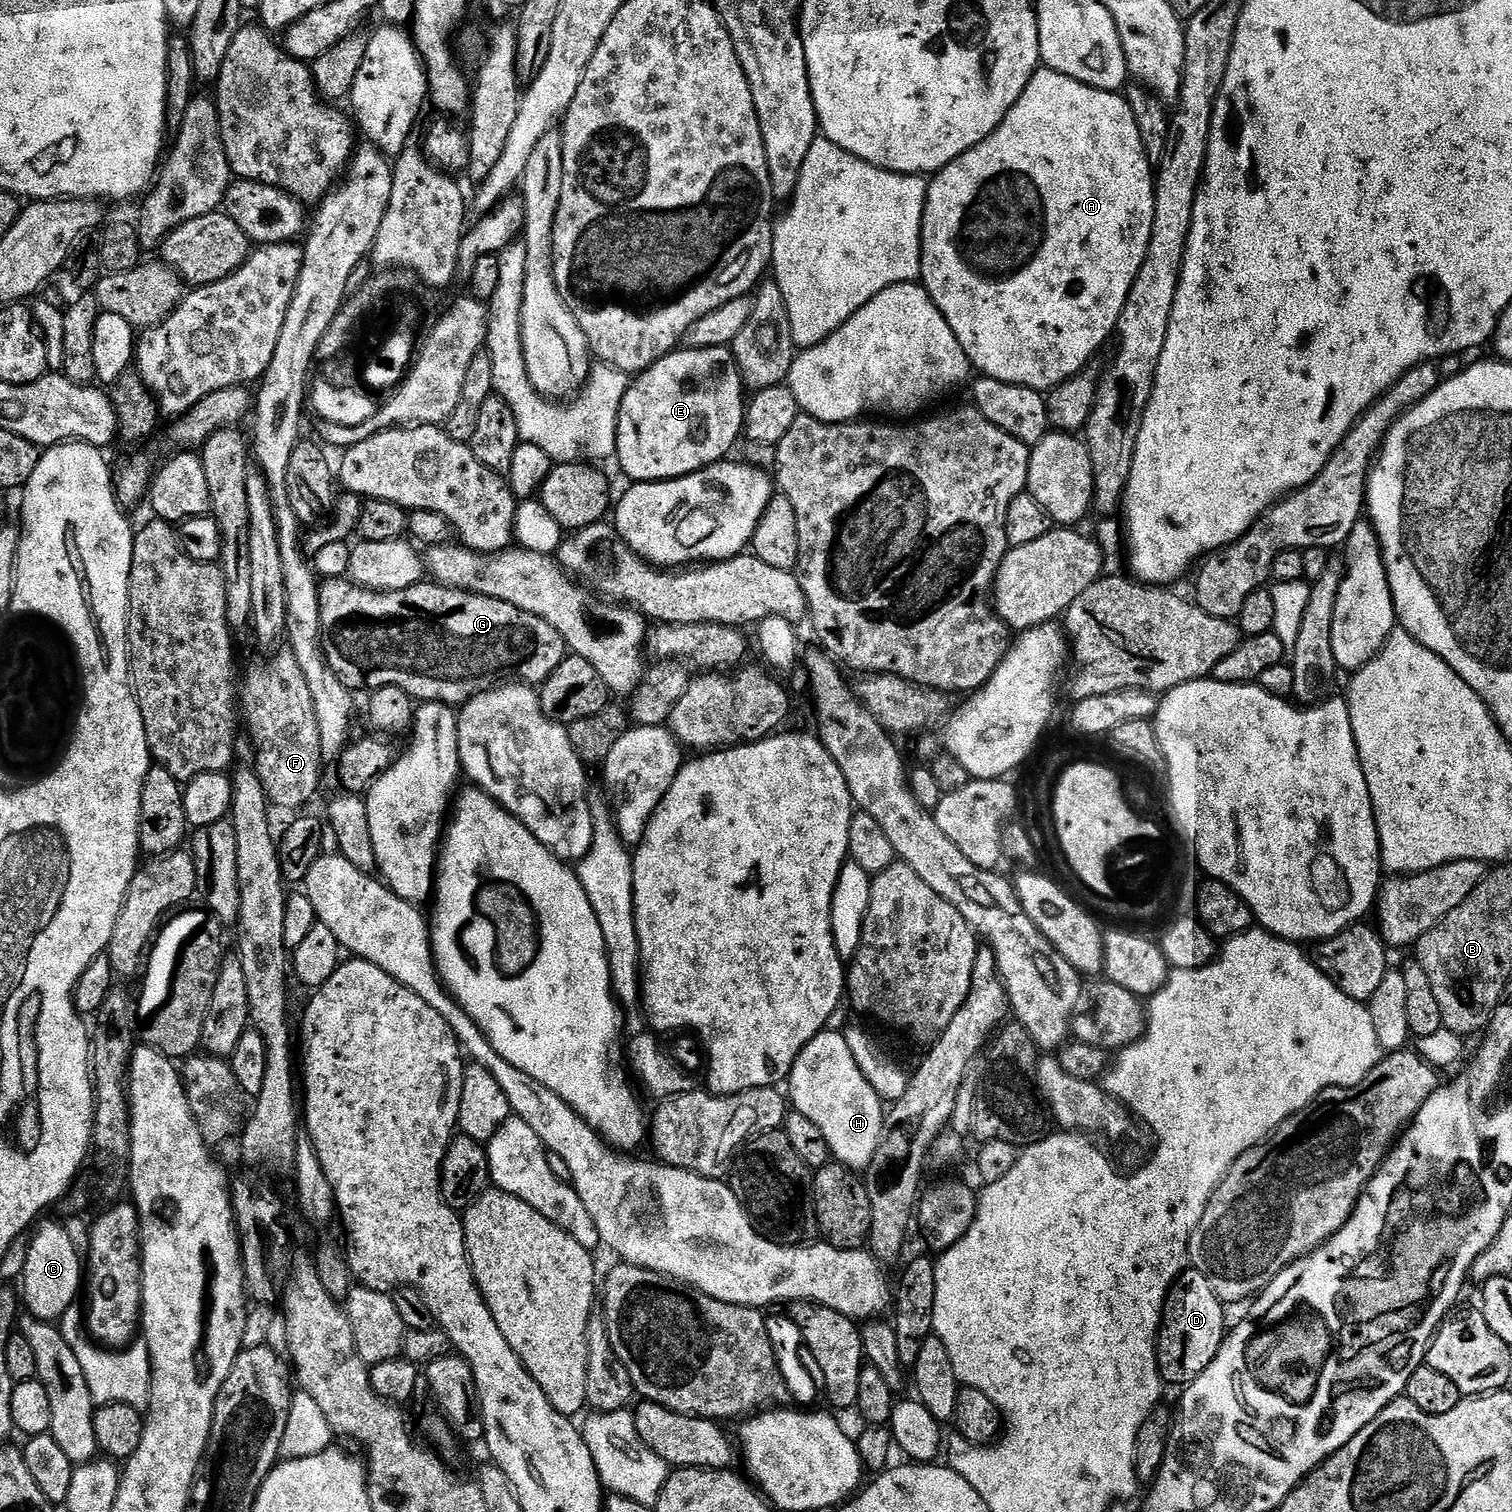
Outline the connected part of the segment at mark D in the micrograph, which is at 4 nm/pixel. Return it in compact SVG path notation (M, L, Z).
M1181 1272L1164 1301L1164 1315L1160 1317L1156 1342L1156 1367L1160 1369L1160 1379L1165 1385L1193 1384L1202 1370L1214 1362L1226 1335L1224 1312L1225 1305L1220 1303L1212 1283L1201 1272Z

